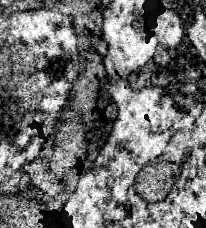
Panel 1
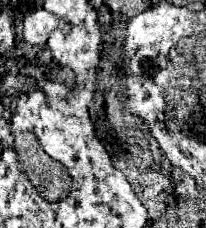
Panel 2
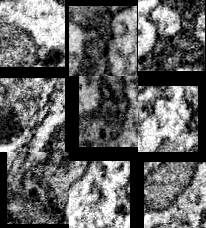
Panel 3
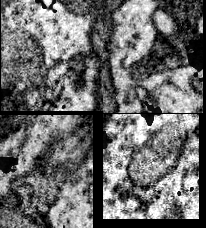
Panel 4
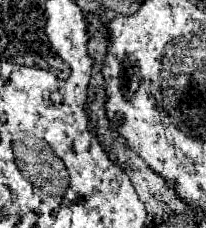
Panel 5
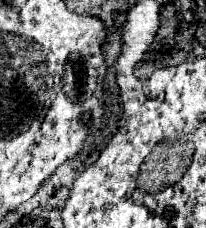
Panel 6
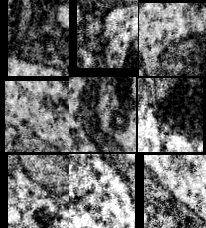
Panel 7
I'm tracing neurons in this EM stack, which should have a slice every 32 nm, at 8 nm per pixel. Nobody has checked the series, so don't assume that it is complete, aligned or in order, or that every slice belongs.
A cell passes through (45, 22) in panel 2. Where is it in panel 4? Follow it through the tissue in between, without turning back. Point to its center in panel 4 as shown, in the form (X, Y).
(166, 26)

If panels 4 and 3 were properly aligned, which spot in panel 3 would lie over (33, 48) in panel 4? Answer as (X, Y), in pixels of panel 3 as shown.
(29, 42)

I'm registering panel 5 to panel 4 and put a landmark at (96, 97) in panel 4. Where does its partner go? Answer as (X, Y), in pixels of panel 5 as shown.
(109, 100)

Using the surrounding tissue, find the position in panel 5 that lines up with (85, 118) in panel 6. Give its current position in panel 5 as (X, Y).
(120, 118)

